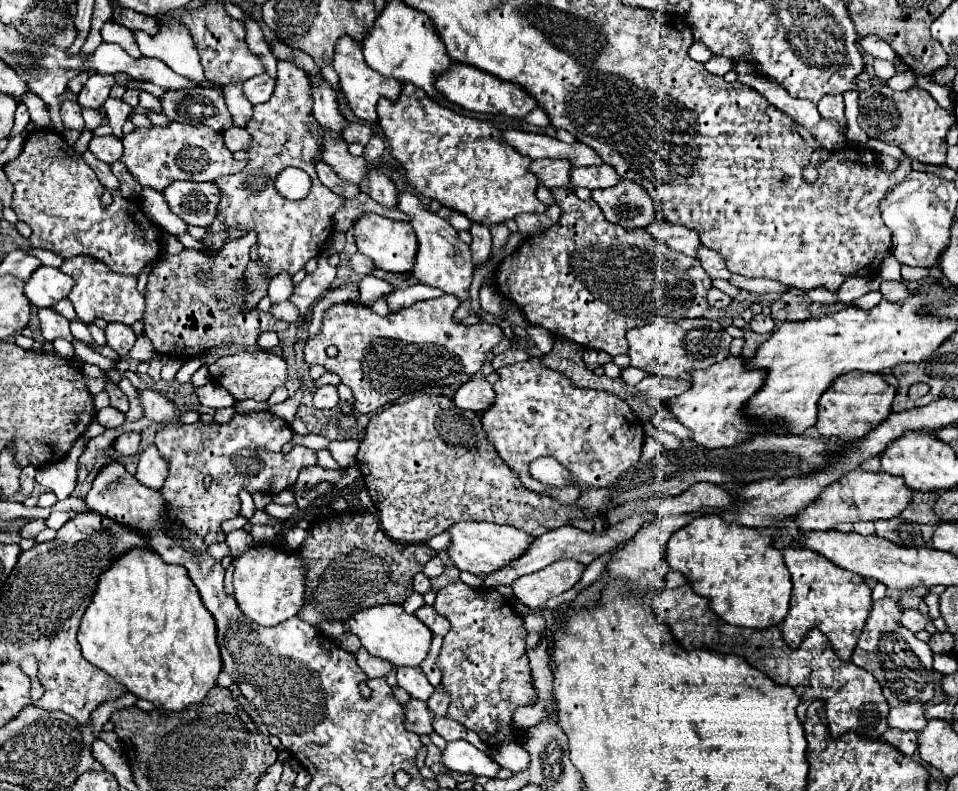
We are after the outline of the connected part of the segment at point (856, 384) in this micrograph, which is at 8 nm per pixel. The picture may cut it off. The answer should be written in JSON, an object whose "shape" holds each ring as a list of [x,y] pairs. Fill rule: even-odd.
{"shape":[[[854,370],[844,376],[838,376],[834,384],[818,400],[816,428],[822,436],[828,436],[828,438],[830,436],[836,436],[842,440],[860,438],[886,420],[886,416],[892,412],[894,396],[896,396],[896,388],[890,386],[882,374]]]}

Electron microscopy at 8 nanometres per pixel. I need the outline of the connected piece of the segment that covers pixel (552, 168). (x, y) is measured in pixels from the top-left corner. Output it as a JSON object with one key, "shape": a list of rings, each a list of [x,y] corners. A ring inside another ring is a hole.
{"shape":[[[542,158],[542,160],[532,160],[530,172],[538,176],[540,184],[546,188],[572,188],[570,182],[570,170],[572,164],[568,160],[554,160],[554,158]]]}

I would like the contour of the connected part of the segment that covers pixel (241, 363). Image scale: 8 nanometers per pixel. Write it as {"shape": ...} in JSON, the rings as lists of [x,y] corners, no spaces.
{"shape":[[[240,352],[232,356],[218,358],[212,366],[208,366],[212,378],[224,386],[238,402],[252,398],[252,400],[268,400],[272,392],[288,382],[288,362],[284,356],[278,356],[274,352]]]}

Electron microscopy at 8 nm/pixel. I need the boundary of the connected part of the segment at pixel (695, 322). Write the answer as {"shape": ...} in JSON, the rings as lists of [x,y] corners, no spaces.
{"shape":[[[682,318],[678,322],[666,322],[656,320],[652,324],[646,324],[642,328],[630,328],[626,332],[630,350],[630,366],[640,368],[648,374],[658,374],[666,378],[680,378],[680,380],[692,380],[692,370],[696,368],[708,368],[716,362],[722,362],[728,358],[732,336],[726,332],[724,324],[720,320],[708,320],[708,318]]]}

